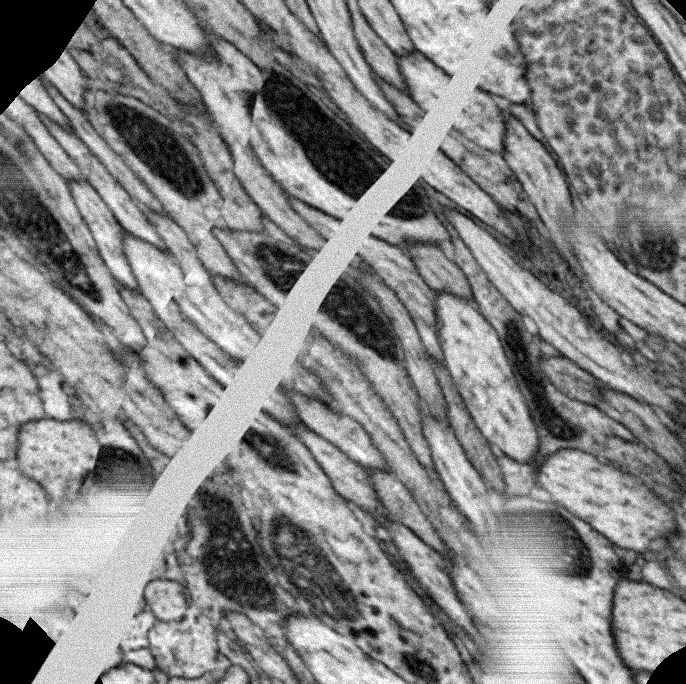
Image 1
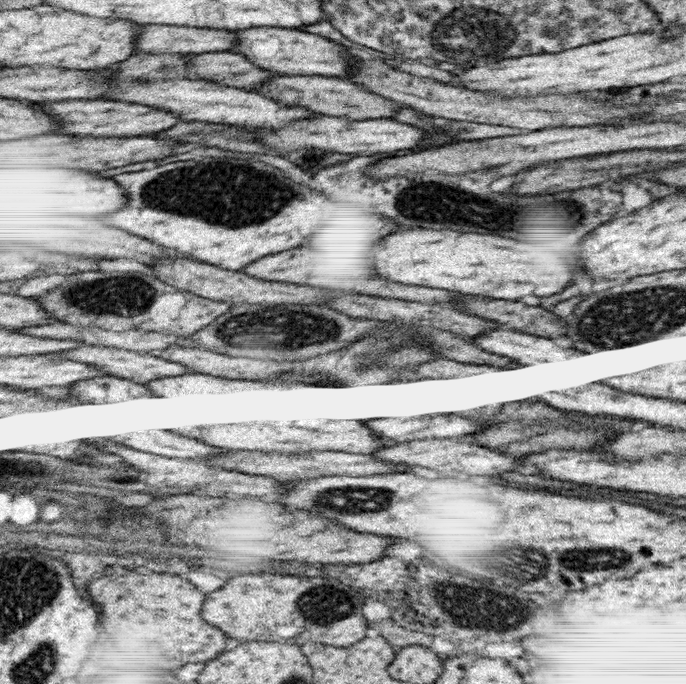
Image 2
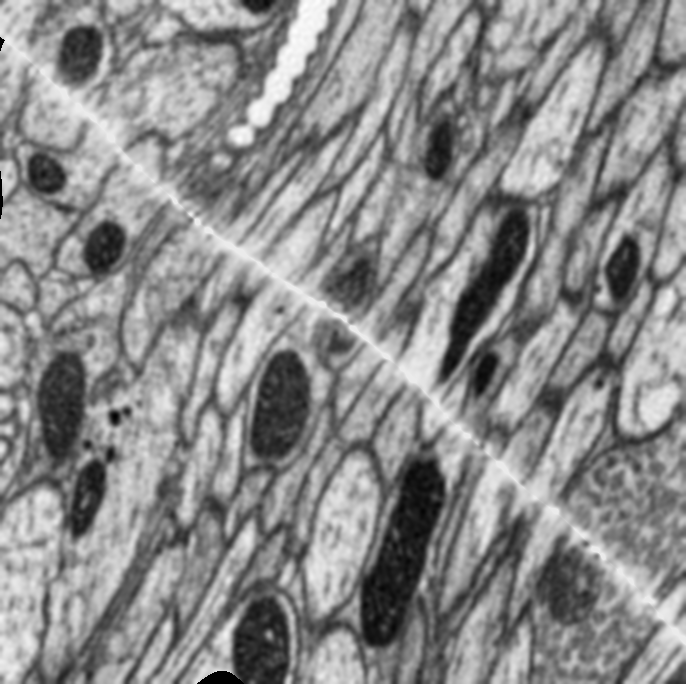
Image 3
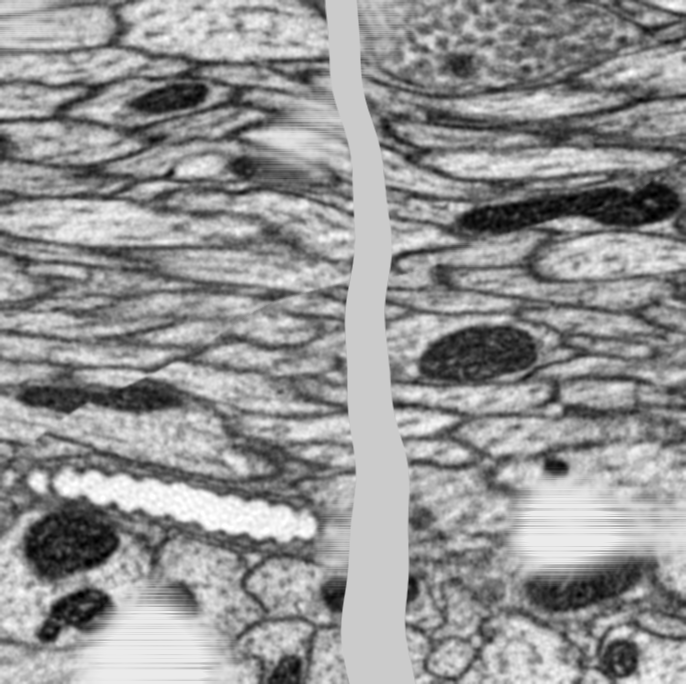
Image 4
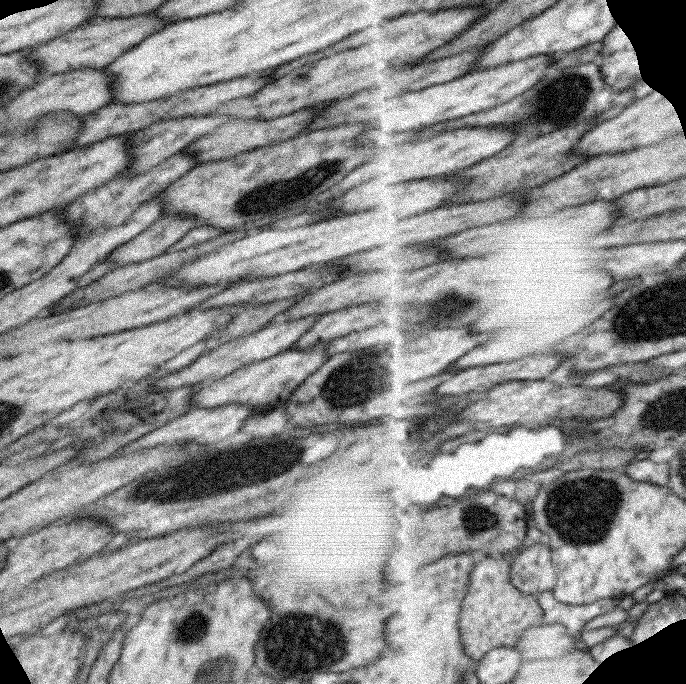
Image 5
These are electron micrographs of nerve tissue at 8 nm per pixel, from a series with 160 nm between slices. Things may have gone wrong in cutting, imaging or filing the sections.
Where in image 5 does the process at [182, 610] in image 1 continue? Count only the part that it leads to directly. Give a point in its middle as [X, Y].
[535, 571]

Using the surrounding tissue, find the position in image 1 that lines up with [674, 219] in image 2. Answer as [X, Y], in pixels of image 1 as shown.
[653, 502]

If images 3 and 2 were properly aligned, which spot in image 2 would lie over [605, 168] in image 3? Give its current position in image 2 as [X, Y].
[93, 127]

